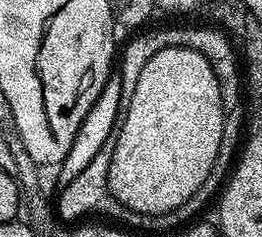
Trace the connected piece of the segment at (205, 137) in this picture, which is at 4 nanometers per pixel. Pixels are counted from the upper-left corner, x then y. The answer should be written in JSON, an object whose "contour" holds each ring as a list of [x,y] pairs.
{"contour":[[[167,46],[162,48],[162,52],[154,52],[150,60],[146,60],[146,68],[138,72],[134,92],[127,95],[126,109],[118,122],[118,129],[114,134],[112,142],[112,159],[108,169],[108,191],[117,198],[129,211],[140,214],[168,214],[171,210],[176,210],[179,206],[184,206],[200,189],[204,186],[204,181],[212,174],[212,169],[216,166],[216,161],[220,158],[220,150],[225,149],[224,144],[224,120],[226,117],[226,103],[222,100],[222,92],[218,84],[218,76],[214,76],[214,68],[210,68],[210,60],[202,52],[198,52],[195,46]]]}

